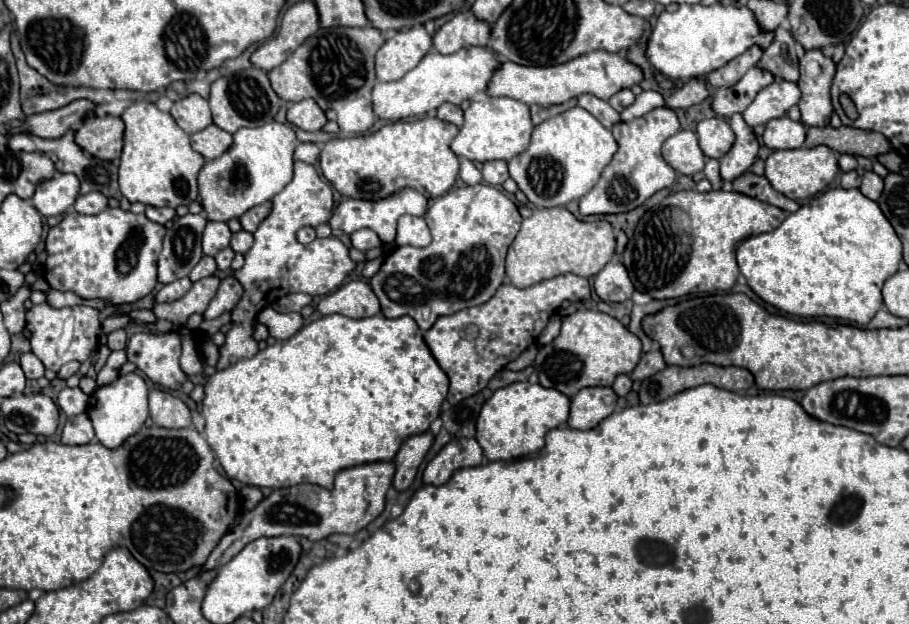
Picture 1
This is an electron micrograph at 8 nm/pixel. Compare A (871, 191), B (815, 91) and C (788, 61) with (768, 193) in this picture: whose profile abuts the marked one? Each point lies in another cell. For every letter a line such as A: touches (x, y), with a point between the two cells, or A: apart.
A: apart
B: apart
C: apart

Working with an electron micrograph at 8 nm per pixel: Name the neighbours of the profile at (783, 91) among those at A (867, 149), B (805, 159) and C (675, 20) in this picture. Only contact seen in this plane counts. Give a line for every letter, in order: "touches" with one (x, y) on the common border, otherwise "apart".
A: apart
B: apart
C: apart

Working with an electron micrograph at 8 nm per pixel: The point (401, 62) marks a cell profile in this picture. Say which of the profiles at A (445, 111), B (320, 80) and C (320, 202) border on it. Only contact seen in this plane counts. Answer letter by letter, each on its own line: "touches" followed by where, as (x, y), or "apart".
A: apart
B: touches (374, 59)
C: apart

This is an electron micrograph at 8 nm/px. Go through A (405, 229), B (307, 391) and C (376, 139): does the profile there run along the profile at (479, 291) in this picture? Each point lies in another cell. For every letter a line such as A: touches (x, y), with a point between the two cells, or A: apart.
A: touches (421, 246)
B: touches (404, 315)
C: touches (444, 193)

